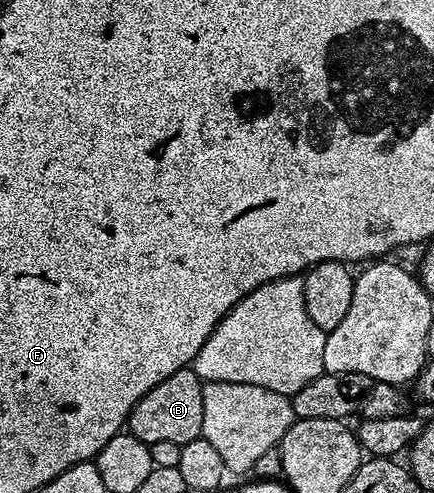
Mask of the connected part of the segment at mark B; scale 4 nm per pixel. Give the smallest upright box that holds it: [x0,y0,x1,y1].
[127,368,204,446]

